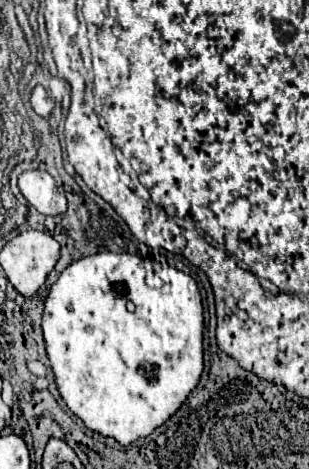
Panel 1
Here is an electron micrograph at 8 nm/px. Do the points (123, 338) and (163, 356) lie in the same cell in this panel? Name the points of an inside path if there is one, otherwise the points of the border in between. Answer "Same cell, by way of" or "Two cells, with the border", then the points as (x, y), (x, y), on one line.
Same cell, by way of (146, 338)

